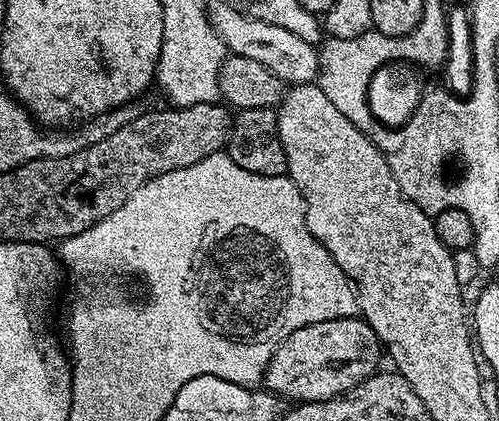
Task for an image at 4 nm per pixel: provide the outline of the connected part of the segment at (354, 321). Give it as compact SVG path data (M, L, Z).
M363 317L335 318L318 324L310 324L295 330L274 352L270 364L266 368L262 382L267 389L274 394L279 394L281 399L299 404L302 402L321 402L330 400L334 396L344 394L350 388L354 388L359 382L365 382L377 373L382 358L382 343L379 336L370 328L370 324Z

